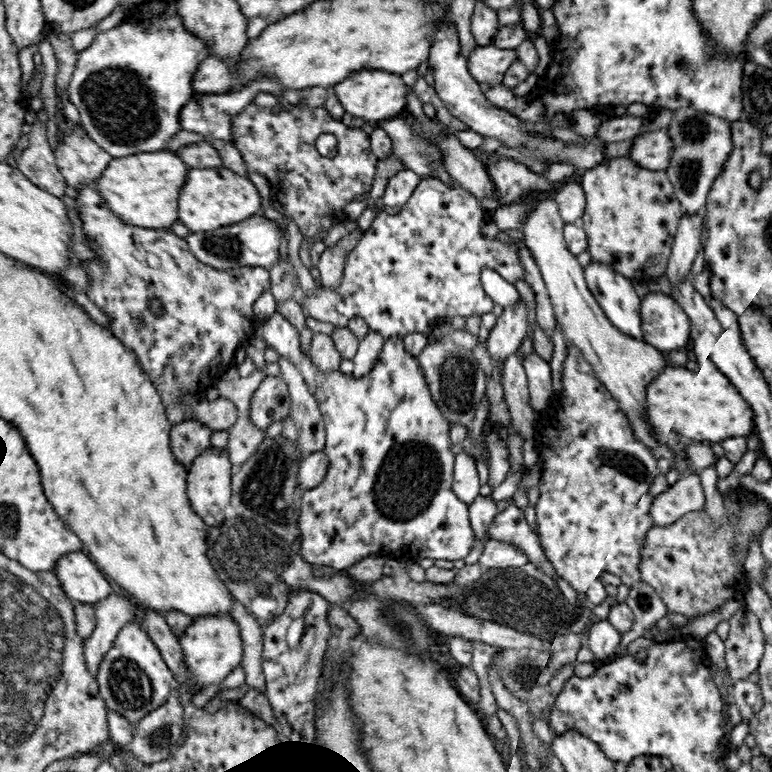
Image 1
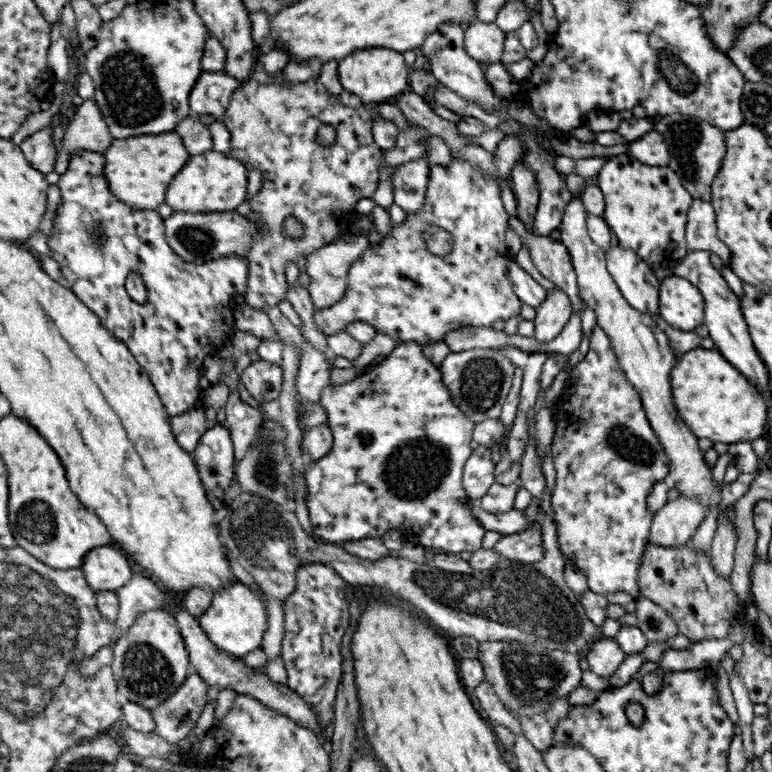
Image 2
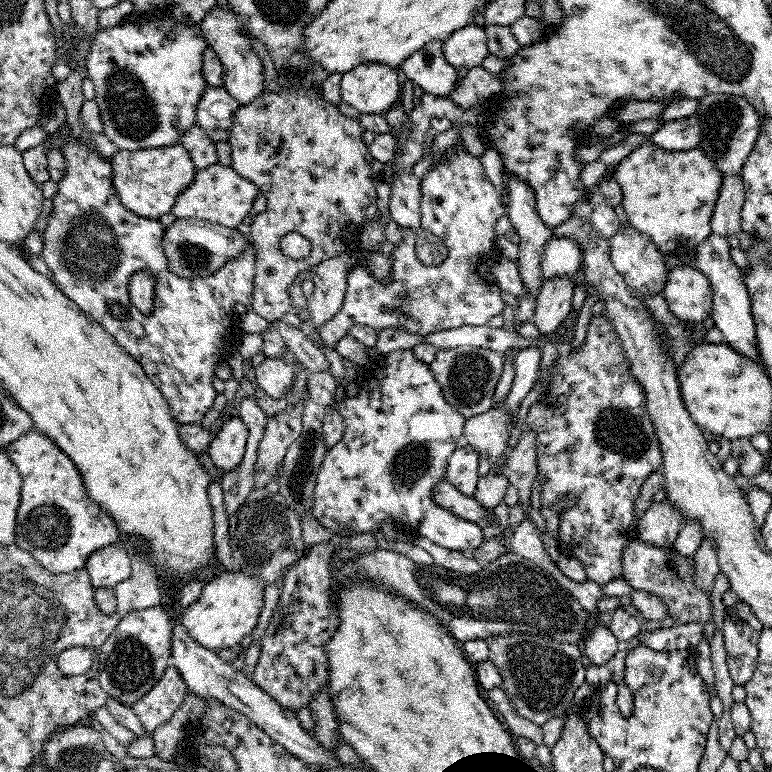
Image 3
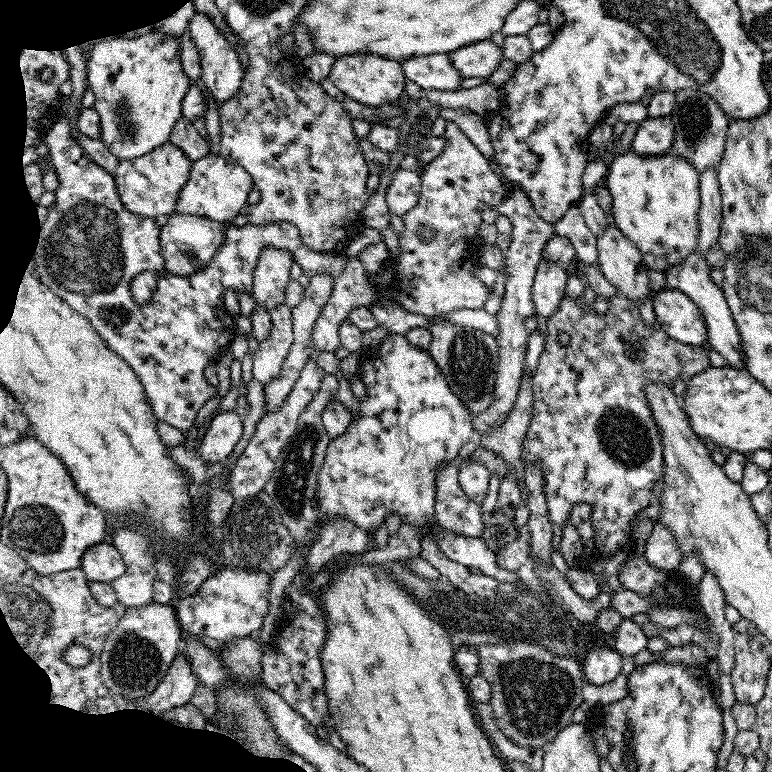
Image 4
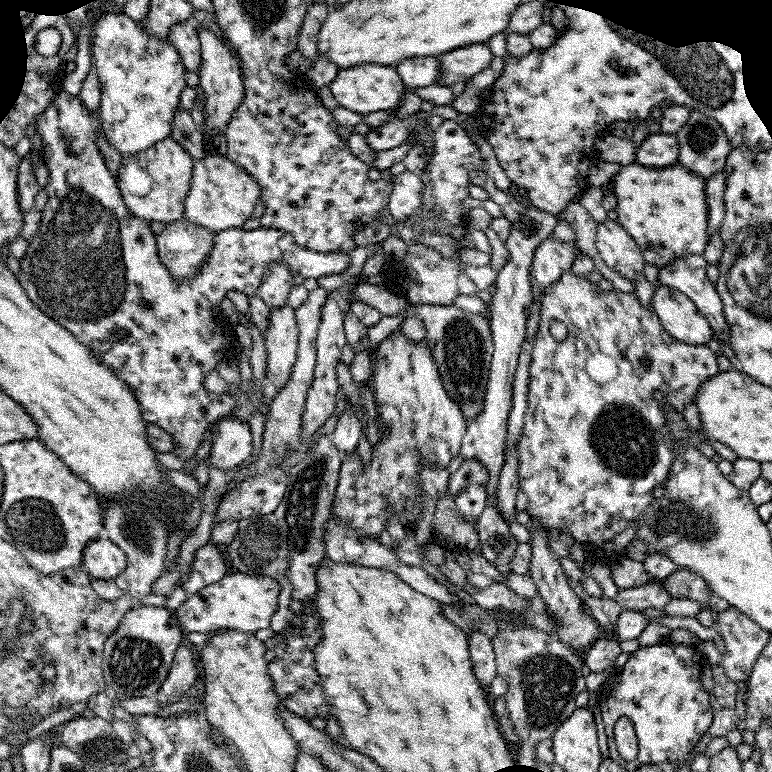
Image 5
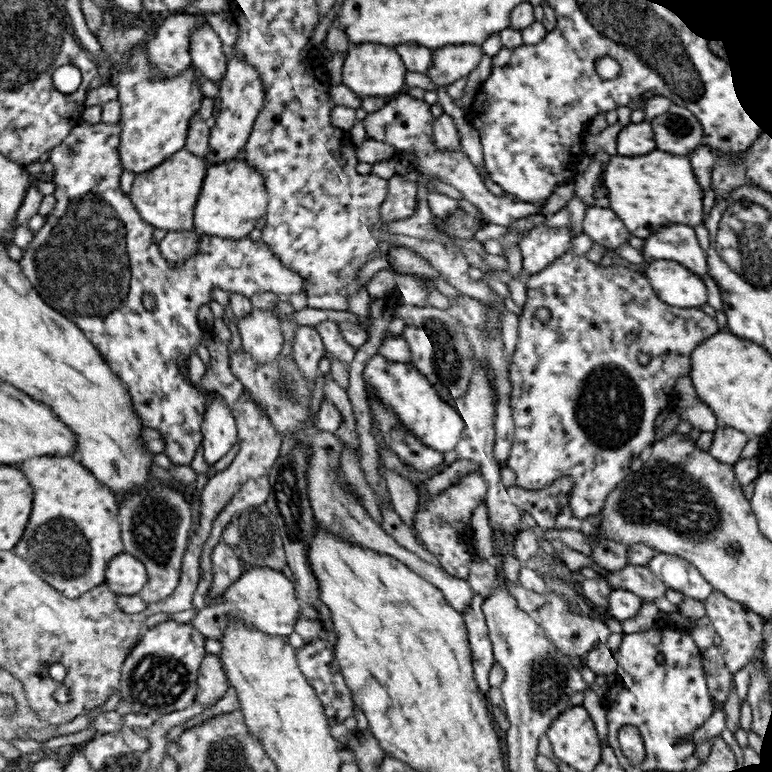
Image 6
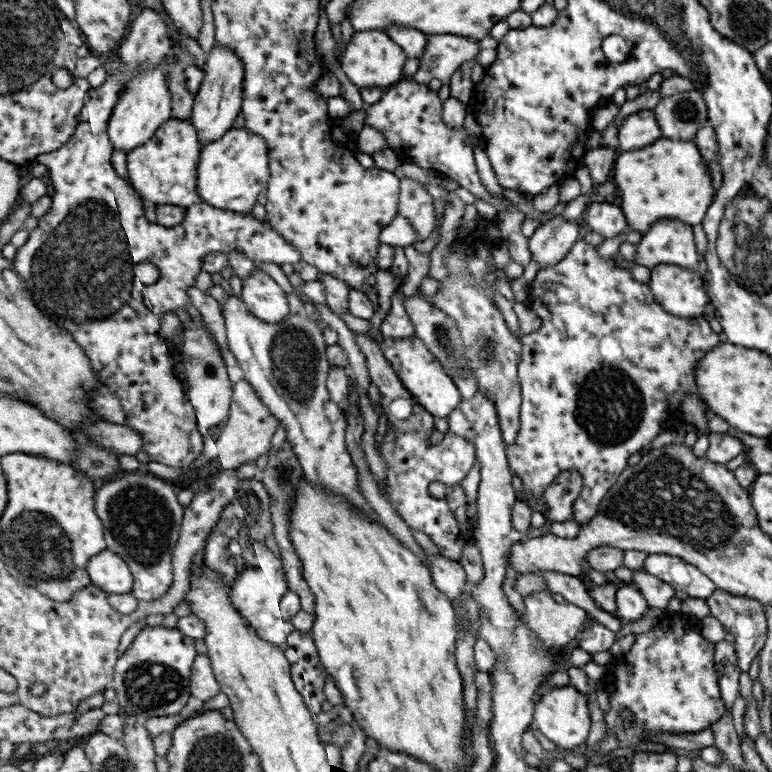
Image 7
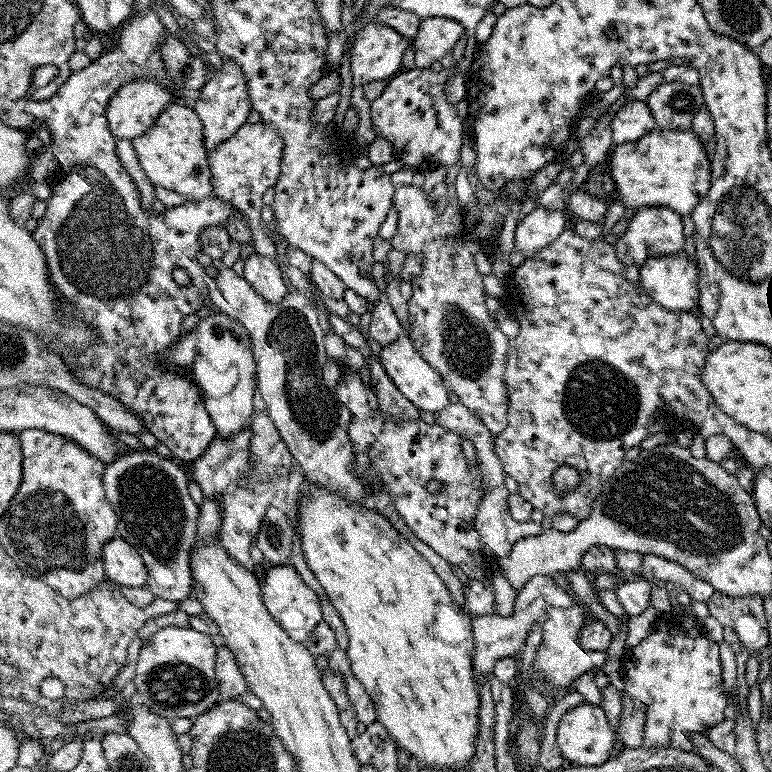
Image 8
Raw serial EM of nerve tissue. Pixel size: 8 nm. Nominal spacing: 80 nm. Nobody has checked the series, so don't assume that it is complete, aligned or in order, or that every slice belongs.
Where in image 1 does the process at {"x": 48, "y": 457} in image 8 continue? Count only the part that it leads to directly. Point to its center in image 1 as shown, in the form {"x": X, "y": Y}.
{"x": 26, "y": 528}

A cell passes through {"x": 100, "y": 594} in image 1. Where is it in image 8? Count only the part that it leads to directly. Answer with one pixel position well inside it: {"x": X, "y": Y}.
{"x": 123, "y": 563}

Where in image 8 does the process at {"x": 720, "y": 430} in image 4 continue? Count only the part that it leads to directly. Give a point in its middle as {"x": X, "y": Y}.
{"x": 745, "y": 378}

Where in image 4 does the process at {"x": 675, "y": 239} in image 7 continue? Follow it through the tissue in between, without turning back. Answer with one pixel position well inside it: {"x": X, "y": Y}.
{"x": 694, "y": 278}

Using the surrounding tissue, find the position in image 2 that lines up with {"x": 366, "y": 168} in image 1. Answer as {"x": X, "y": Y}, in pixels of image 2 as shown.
{"x": 367, "y": 161}

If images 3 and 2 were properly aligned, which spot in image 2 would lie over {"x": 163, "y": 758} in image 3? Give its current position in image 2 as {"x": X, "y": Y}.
{"x": 190, "y": 762}

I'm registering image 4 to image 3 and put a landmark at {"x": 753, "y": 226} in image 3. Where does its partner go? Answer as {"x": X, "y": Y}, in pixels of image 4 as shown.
{"x": 736, "y": 249}

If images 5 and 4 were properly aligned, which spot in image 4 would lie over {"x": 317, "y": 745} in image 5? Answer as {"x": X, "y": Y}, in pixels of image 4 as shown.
{"x": 320, "y": 752}

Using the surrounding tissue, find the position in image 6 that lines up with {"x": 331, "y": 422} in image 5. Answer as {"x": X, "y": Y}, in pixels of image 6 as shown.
{"x": 308, "y": 416}

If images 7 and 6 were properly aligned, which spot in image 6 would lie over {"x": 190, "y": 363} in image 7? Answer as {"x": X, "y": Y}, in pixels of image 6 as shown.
{"x": 197, "y": 391}

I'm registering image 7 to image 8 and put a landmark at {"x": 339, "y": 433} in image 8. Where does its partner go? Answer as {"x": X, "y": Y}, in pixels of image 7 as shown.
{"x": 322, "y": 409}

